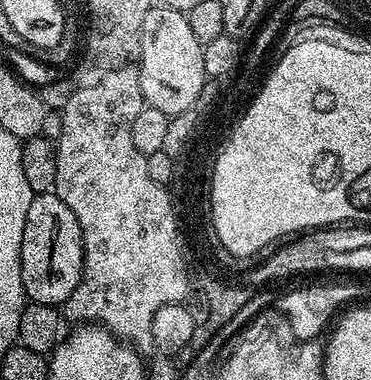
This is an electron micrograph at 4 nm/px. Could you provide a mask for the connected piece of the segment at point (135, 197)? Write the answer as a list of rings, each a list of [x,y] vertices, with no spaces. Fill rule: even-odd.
[[[128,64],[113,70],[100,73],[100,78],[92,86],[83,86],[80,90],[72,89],[67,95],[67,103],[61,107],[63,116],[63,127],[61,136],[57,141],[57,180],[55,181],[54,193],[65,204],[69,204],[69,212],[77,216],[77,224],[83,233],[83,278],[77,284],[73,296],[64,302],[61,313],[68,323],[71,324],[95,324],[110,330],[116,338],[122,338],[124,342],[135,347],[140,352],[146,352],[153,346],[153,316],[157,316],[157,308],[165,308],[165,304],[170,304],[171,299],[179,298],[183,294],[186,285],[184,282],[183,262],[180,262],[179,245],[176,242],[175,231],[181,227],[181,222],[175,214],[175,205],[172,202],[172,195],[168,187],[159,186],[157,180],[149,177],[147,167],[147,155],[137,152],[137,147],[133,144],[133,119],[137,112],[141,112],[144,106],[143,93],[139,83],[139,72],[134,65]]]

